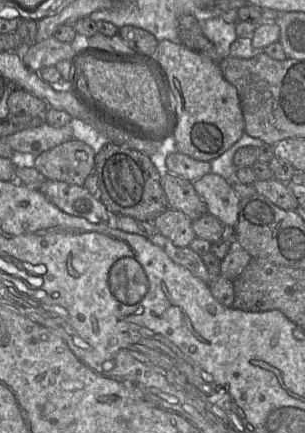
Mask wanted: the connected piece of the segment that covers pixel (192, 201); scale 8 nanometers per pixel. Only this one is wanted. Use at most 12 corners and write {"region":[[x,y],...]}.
{"region":[[169,172],[161,186],[169,208],[191,220],[206,213],[193,183]]}

